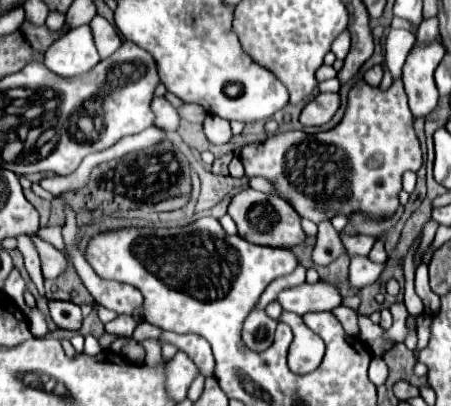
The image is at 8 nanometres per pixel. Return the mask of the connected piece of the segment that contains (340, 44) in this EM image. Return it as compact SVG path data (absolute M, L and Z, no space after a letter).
M343 31L331 45L331 51L335 53L337 59L345 59L347 53L349 53L349 47L351 47L351 33L349 31Z

